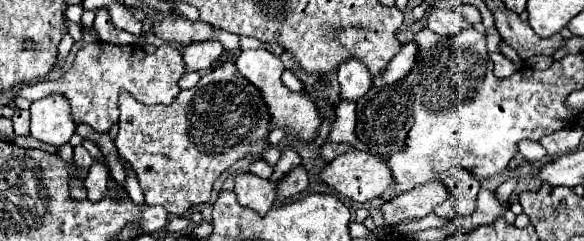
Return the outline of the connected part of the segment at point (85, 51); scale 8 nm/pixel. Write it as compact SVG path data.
M96 41L80 47L70 71L62 79L58 79L56 83L38 81L38 83L24 85L16 89L16 95L28 101L36 101L52 93L62 93L70 101L74 123L86 123L92 129L104 133L110 131L110 127L118 121L116 101L122 89L144 105L152 105L152 103L172 105L176 95L180 93L178 81L184 73L186 69L184 69L182 55L172 45L160 45L154 53L146 53L140 45L112 45L112 43Z

